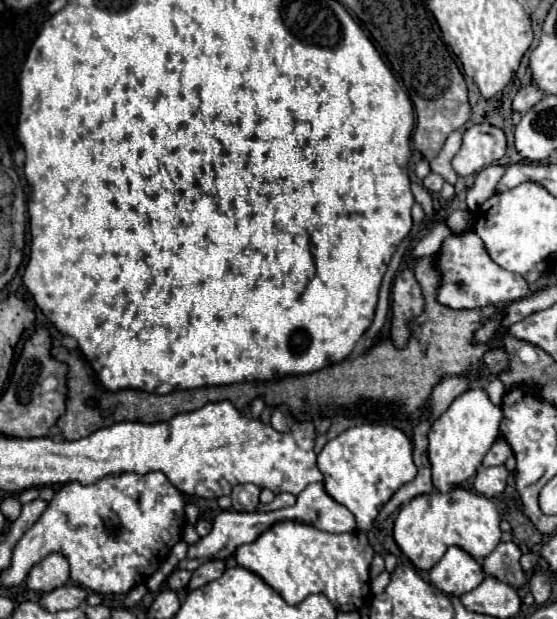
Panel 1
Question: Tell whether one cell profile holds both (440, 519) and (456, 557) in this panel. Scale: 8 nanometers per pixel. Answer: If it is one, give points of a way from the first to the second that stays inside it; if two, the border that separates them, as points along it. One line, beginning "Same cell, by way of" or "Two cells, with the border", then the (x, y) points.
Two cells, with the border (429, 570), (443, 558), (447, 549), (453, 545), (461, 547), (461, 549), (470, 553), (471, 557), (482, 562)

